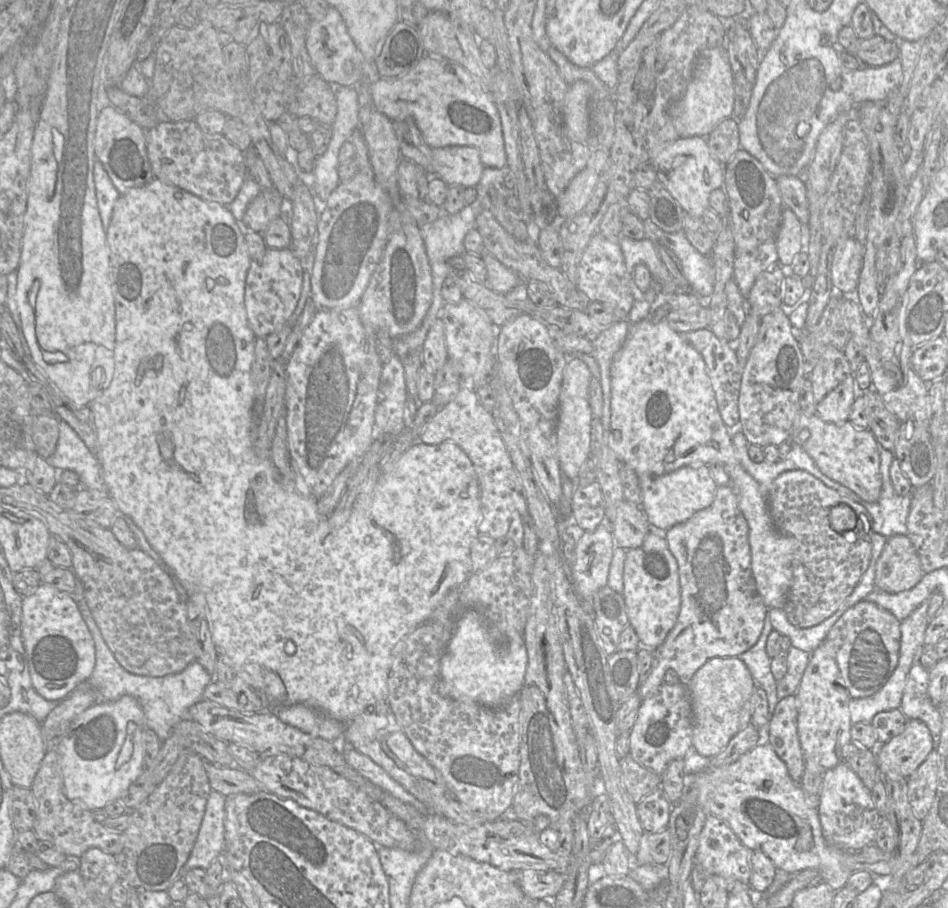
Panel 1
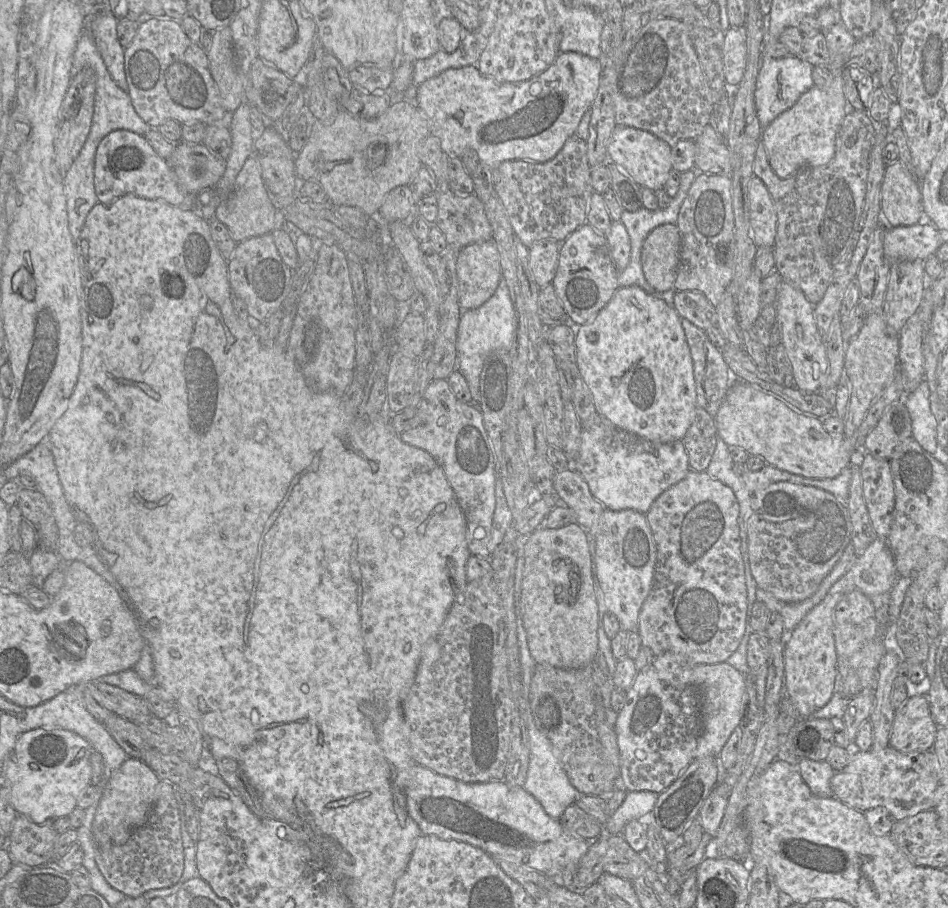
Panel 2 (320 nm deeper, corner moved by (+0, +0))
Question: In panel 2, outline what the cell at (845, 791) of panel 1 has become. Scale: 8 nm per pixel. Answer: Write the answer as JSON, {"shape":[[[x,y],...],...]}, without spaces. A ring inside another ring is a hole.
{"shape":[[[802,759],[798,769],[802,779],[815,796],[834,798],[830,782],[835,771],[827,762]]]}

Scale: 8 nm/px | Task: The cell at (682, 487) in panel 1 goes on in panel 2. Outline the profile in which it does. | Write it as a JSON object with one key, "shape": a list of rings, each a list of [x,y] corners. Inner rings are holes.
{"shape":[[[603,420],[583,429],[574,470],[586,481],[592,496],[606,509],[631,509],[646,514],[665,490],[686,477],[690,467],[681,441],[651,442]]]}

